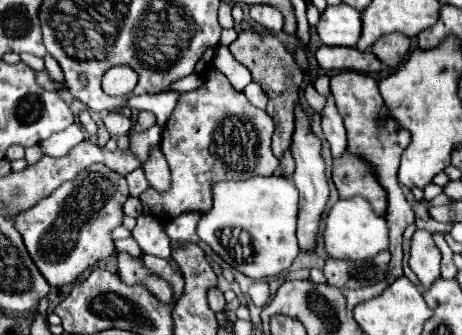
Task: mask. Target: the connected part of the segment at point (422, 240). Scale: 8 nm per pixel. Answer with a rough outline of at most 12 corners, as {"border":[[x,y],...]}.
{"border":[[415,230],[409,266],[423,290],[439,278],[441,252],[427,230]]}

